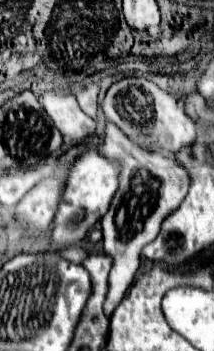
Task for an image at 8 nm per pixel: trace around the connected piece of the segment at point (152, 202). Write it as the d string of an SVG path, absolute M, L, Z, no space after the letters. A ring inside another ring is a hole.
M109 123L105 129L105 143L101 153L121 165L119 189L113 195L107 215L101 219L103 251L113 261L109 273L109 289L103 305L103 313L111 317L111 313L123 301L127 289L135 281L135 273L141 265L141 249L157 237L161 221L165 221L165 217L169 217L169 213L177 209L177 205L189 191L189 173L185 173L185 169L181 169L181 165L177 165L173 157L141 149L131 139L127 139L113 123Z

